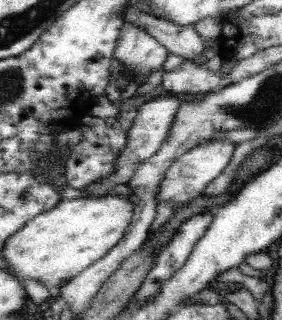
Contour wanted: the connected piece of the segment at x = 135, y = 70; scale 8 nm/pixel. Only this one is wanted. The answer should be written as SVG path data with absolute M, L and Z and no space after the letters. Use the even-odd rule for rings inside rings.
M124 22L113 59L125 65L132 78L148 77L162 66L167 55L167 49L141 27Z

